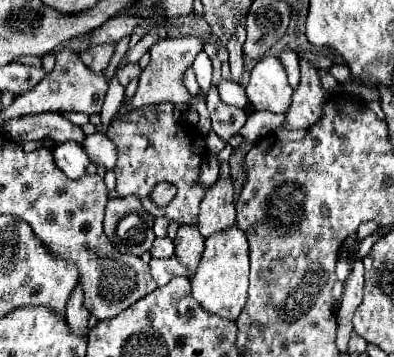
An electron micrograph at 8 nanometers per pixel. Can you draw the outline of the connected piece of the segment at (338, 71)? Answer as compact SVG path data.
M336 64L330 68L330 74L338 80L338 84L344 84L344 82L350 82L350 80L356 80L352 74L350 74L350 68L344 66L344 64Z

